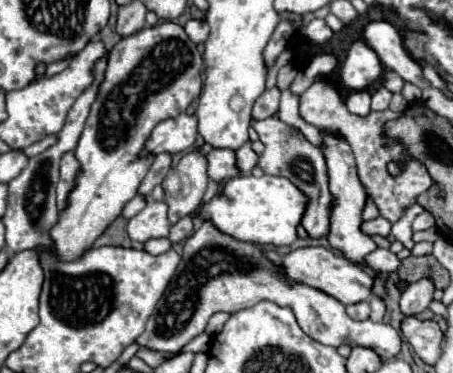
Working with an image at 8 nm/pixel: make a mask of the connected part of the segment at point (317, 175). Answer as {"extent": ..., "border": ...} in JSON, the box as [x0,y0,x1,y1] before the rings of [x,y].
{"extent":[252,117,334,239],"border":[[[266,117],[266,119],[254,121],[252,127],[258,133],[260,141],[264,143],[264,153],[258,159],[258,165],[268,175],[280,175],[280,177],[290,179],[306,195],[308,205],[306,205],[306,211],[302,215],[300,225],[306,229],[310,239],[326,237],[328,229],[330,229],[334,197],[328,189],[328,167],[326,167],[322,149],[314,147],[310,141],[306,141],[306,137],[300,131],[282,123],[278,117]]]}

